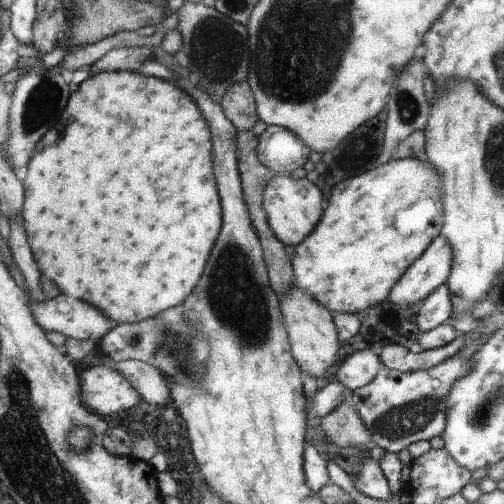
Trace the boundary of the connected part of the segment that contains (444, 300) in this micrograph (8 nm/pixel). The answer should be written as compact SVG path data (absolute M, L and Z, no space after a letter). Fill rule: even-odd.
M446 285L436 288L427 299L421 303L421 308L417 314L417 324L419 333L429 332L449 322L452 317L452 304L450 302L450 292Z

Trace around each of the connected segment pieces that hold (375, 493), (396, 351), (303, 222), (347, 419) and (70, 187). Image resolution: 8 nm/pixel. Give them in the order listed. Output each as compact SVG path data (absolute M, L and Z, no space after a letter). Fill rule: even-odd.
M371 457L360 462L353 478L356 489L366 496L387 502L393 496L386 476L382 473L378 462L375 462Z
M458 333L452 343L444 347L412 354L410 350L400 345L384 346L379 354L382 365L389 370L396 370L402 373L422 372L430 370L440 362L450 360L452 356L458 355L460 350L466 345L467 334Z
M274 174L263 190L263 207L270 228L280 242L284 245L292 244L295 248L320 224L323 218L320 202L320 190L314 184L310 184L308 179L294 179Z
M346 401L322 418L320 428L326 440L340 448L358 448L362 451L373 448L370 432L366 431L364 422Z
M108 71L92 75L75 87L68 108L57 125L37 144L24 186L27 190L23 214L25 228L36 262L47 279L51 279L67 296L90 302L114 320L116 326L138 324L186 303L199 287L204 272L223 231L224 209L219 182L214 174L215 144L205 112L184 88L168 79L146 76L136 71Z

